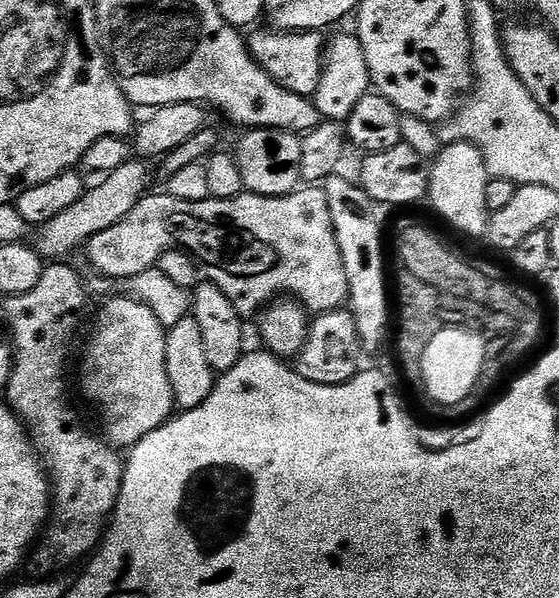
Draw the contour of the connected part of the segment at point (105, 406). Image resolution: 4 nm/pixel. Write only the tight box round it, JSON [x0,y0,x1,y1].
[84,295,176,450]

